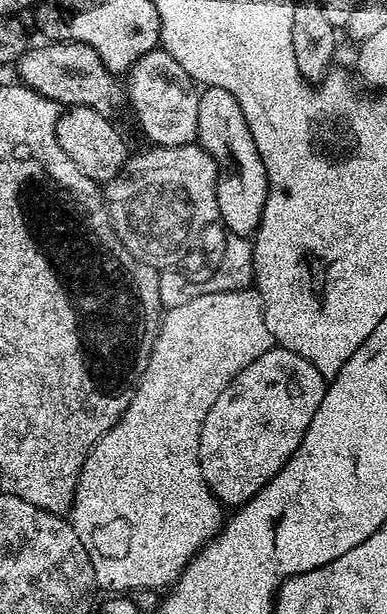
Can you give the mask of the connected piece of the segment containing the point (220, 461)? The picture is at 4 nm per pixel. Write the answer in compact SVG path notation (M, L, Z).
M274 347L259 355L255 363L241 369L239 375L231 379L231 383L221 392L219 399L211 403L211 411L207 411L207 419L203 419L199 435L199 463L203 479L222 506L246 505L284 467L287 459L291 459L311 419L315 419L319 403L323 403L326 384L326 377L307 359L303 359L303 355L280 347Z

